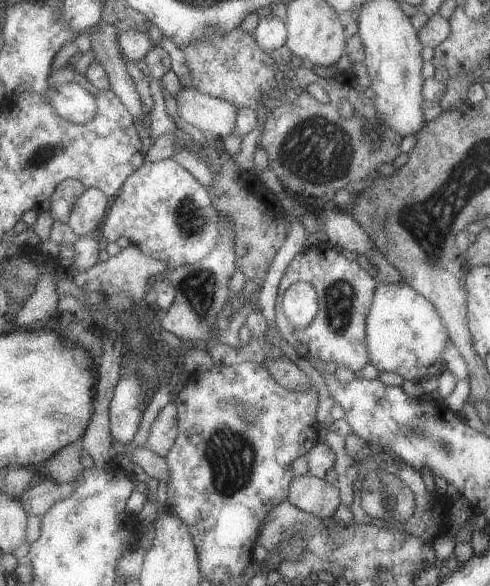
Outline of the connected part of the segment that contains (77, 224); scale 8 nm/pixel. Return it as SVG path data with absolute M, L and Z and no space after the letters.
M88 188L71 214L69 225L79 236L100 232L112 200L100 188Z

